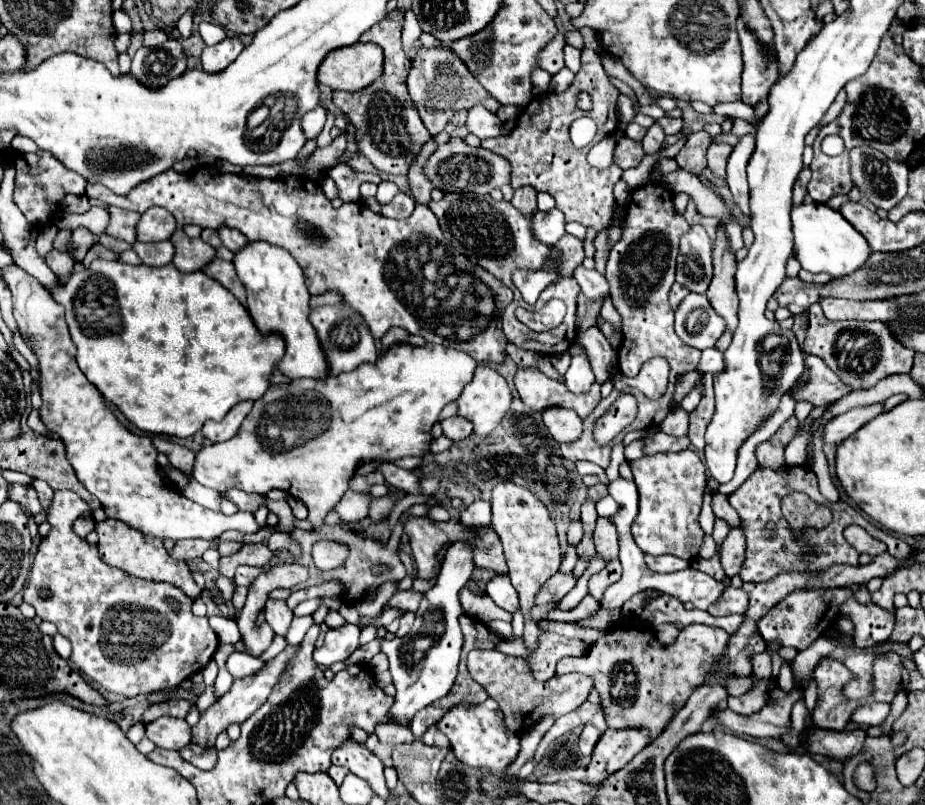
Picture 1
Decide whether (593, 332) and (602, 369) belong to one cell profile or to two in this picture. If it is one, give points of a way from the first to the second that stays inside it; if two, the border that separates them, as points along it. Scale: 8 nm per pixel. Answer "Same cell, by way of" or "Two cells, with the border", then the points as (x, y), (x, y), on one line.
Same cell, by way of (596, 347)

